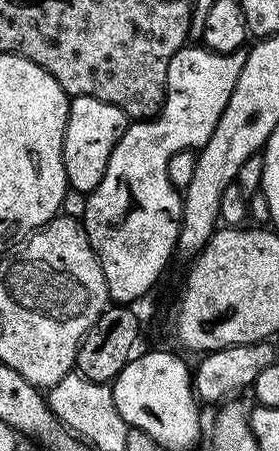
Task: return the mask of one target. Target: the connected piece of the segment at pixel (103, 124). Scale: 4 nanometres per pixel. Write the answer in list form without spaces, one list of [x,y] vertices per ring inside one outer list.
[[[74,95],[70,98],[61,156],[65,166],[65,177],[72,190],[73,187],[82,193],[95,190],[107,169],[111,149],[115,149],[126,126],[127,116],[123,109],[119,109],[107,101],[99,101],[90,95]]]

